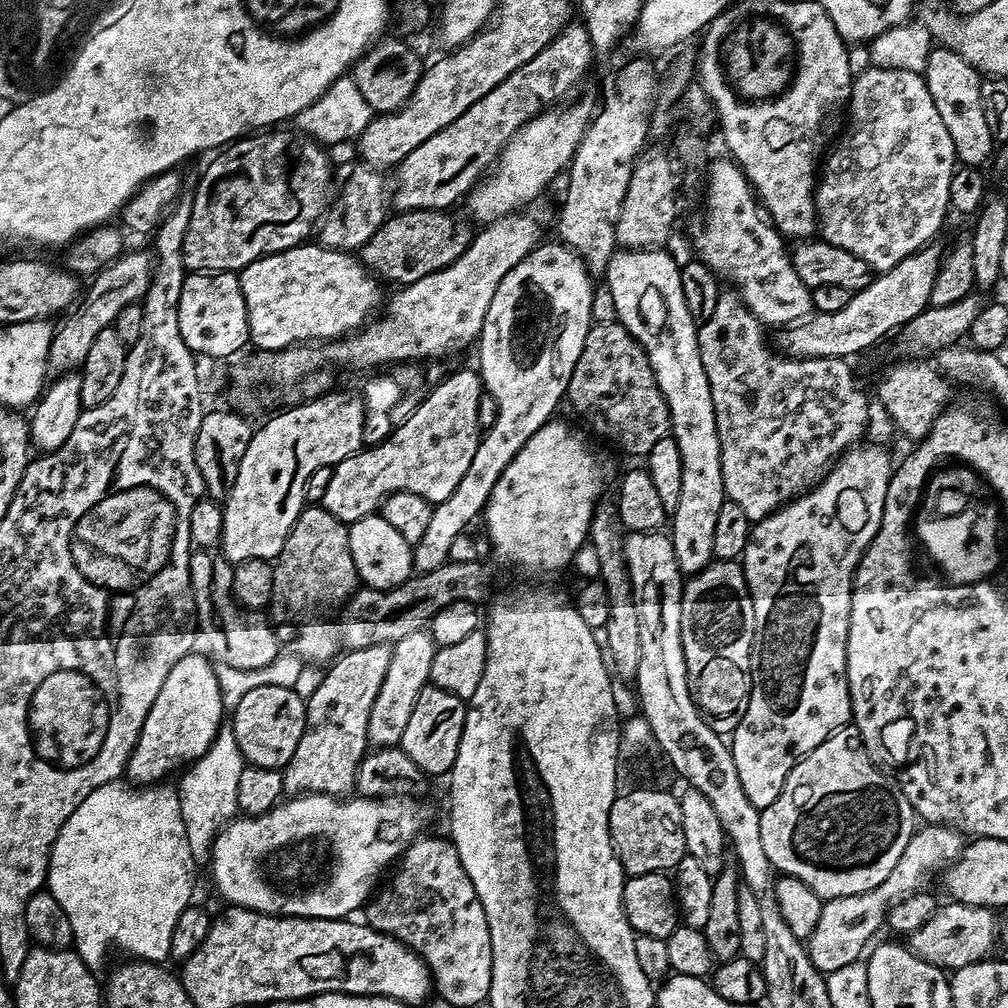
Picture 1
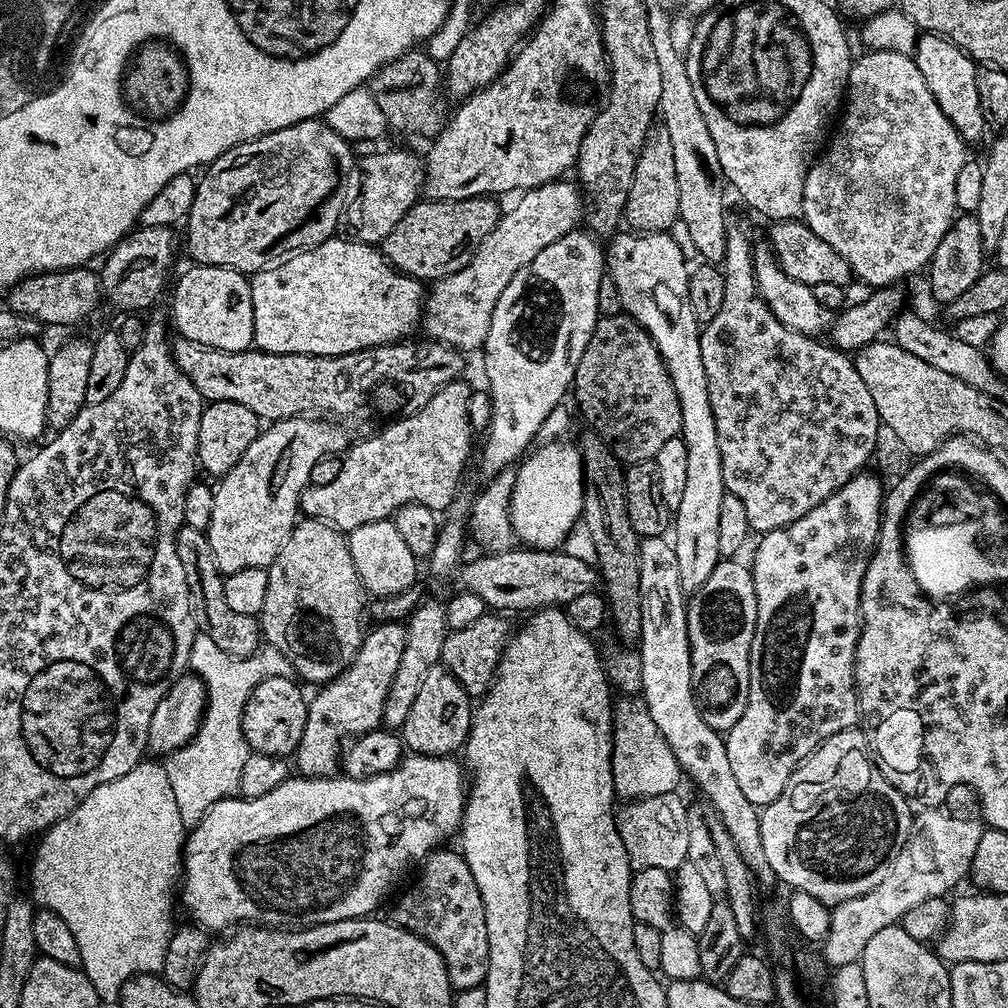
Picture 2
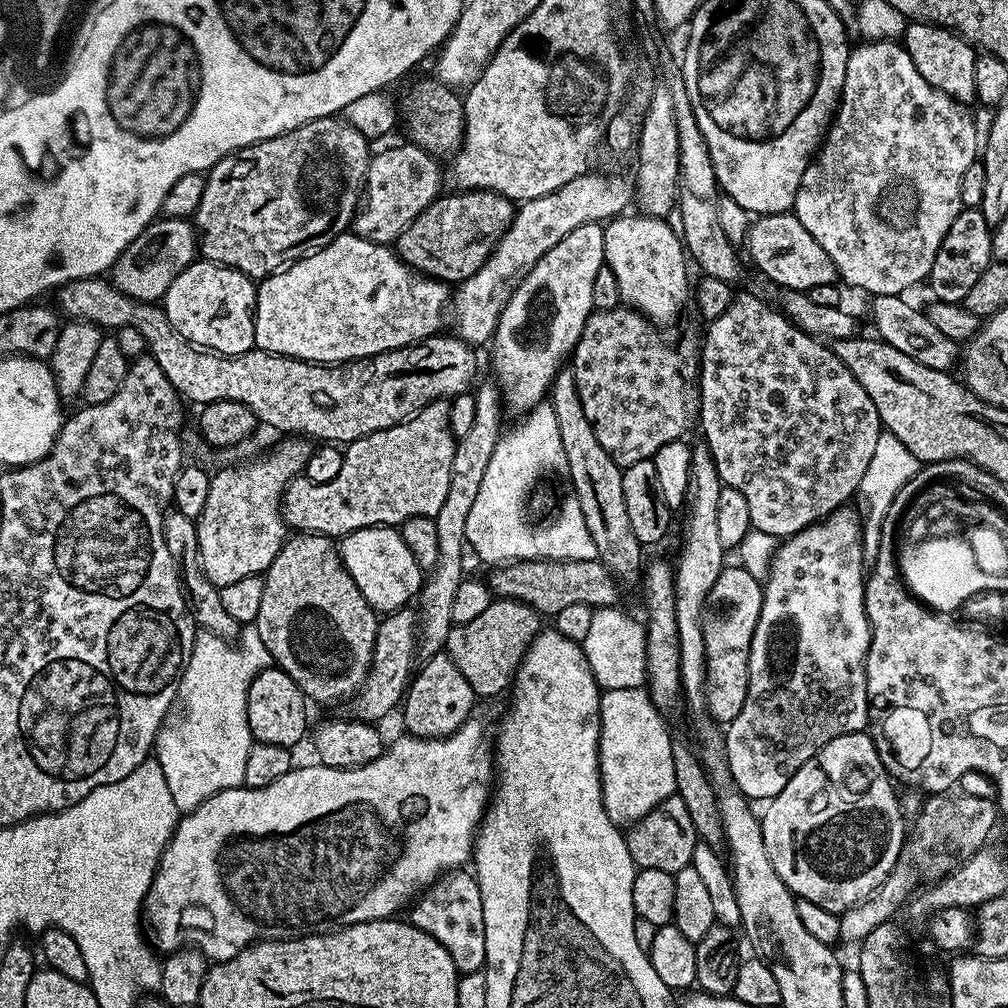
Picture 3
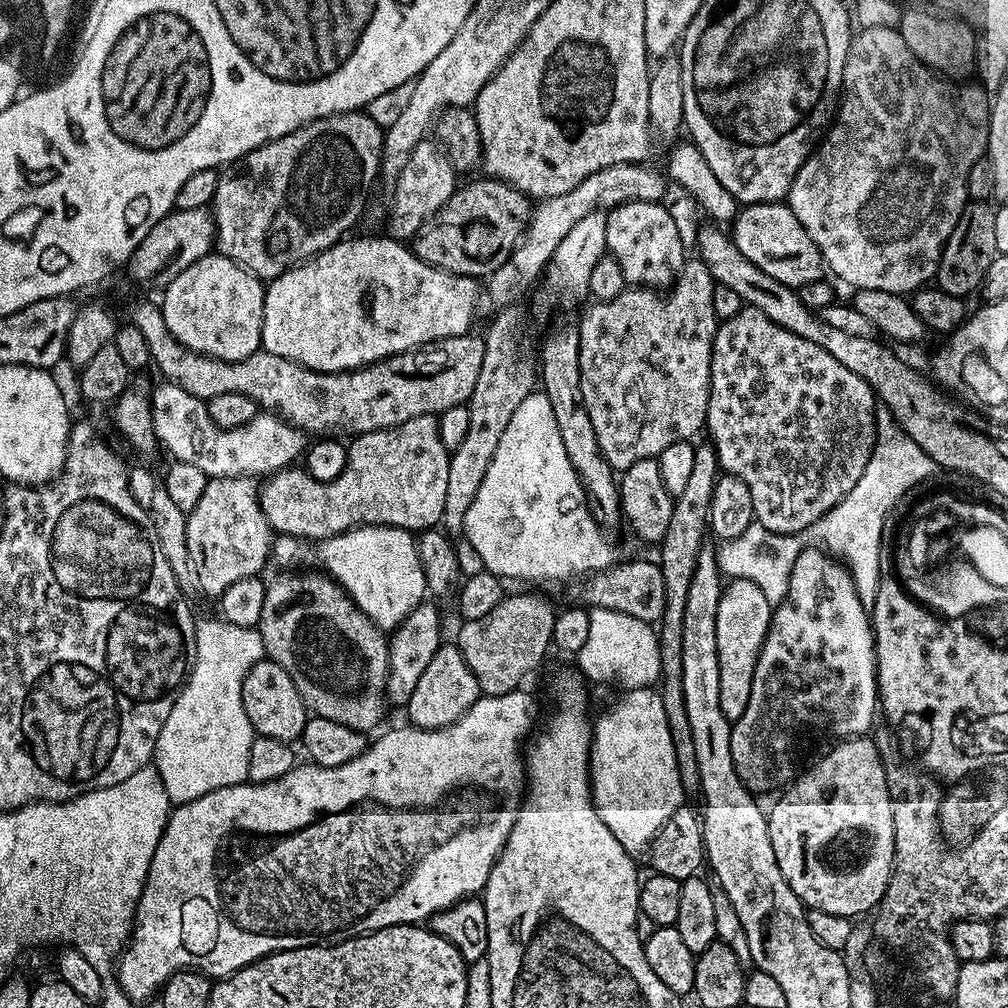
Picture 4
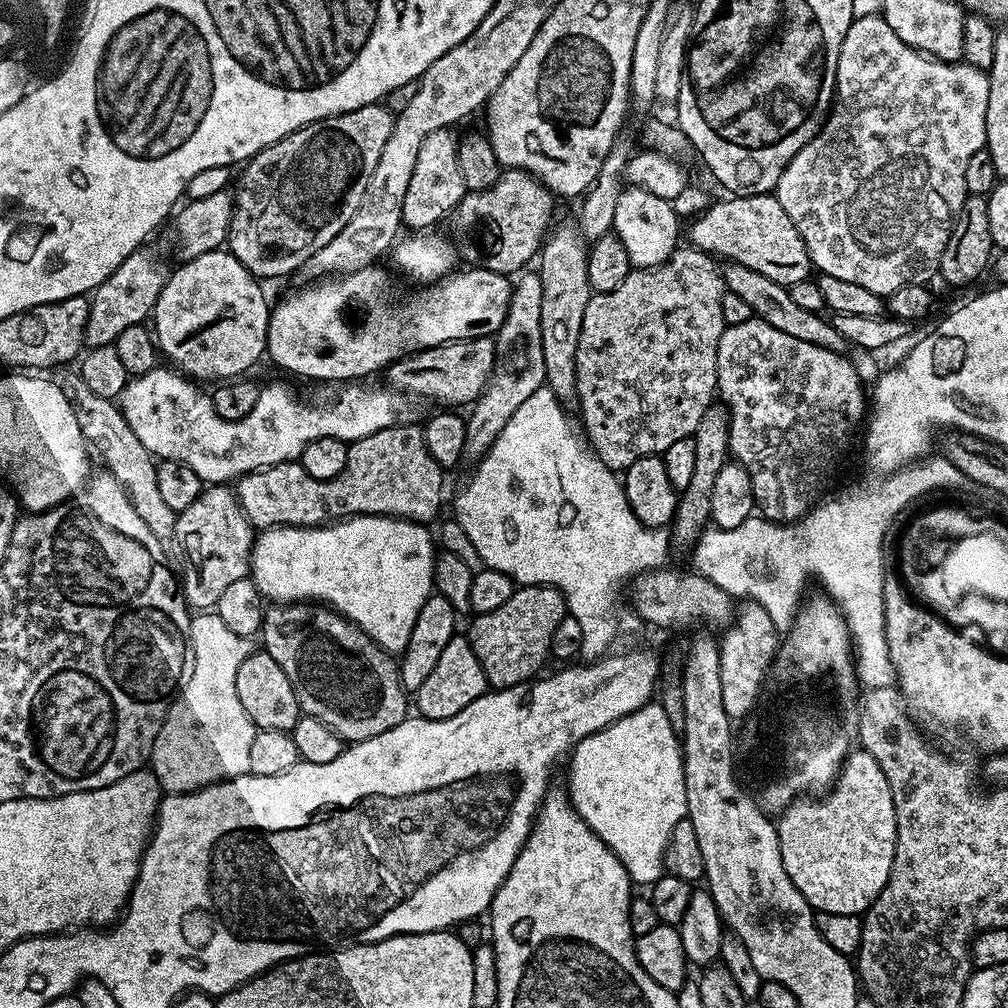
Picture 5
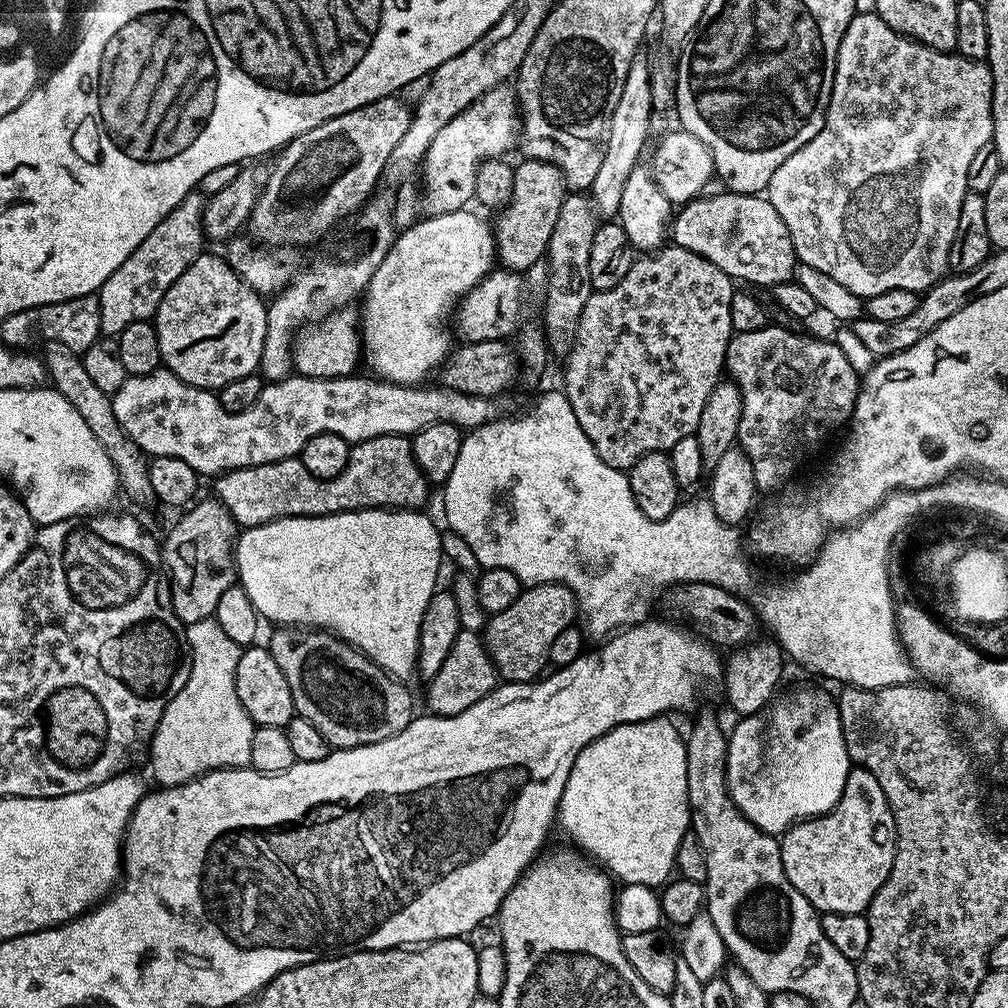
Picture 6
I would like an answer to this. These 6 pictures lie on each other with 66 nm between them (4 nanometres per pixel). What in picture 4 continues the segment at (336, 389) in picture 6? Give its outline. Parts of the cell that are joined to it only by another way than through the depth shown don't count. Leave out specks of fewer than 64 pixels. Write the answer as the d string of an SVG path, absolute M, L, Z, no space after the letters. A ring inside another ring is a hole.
M160 382L156 389L151 389L150 399L152 425L159 445L164 446L172 460L191 462L209 478L264 478L295 465L306 451L305 433L271 411L261 411L242 426L223 428L210 418L205 401L194 398L194 394L186 394L177 384Z

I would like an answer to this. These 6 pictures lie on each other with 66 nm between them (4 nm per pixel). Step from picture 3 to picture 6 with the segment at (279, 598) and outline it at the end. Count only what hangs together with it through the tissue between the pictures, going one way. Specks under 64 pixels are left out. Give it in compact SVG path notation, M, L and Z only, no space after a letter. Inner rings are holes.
M280 626L273 632L276 633L266 647L278 662L278 670L286 674L296 715L311 722L333 749L370 746L394 738L413 720L409 685L384 672L358 648L330 632L299 632L292 626Z

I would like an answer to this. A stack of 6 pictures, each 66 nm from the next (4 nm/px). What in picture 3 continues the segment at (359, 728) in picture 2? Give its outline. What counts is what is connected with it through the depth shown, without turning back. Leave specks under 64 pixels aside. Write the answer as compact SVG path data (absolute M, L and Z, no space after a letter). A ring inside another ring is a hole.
M412 606L389 612L381 619L378 626L378 638L374 642L376 653L372 655L372 668L368 672L368 681L354 697L355 715L359 719L380 722L376 720L390 715L395 708L397 711L401 707L408 685L414 675L414 665L418 660L420 622L417 609Z

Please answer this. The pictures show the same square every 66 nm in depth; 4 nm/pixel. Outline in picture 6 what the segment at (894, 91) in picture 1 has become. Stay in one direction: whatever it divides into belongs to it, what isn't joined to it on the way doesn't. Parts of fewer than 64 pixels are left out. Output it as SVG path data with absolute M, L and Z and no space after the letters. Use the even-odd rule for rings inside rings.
M862 12L852 17L850 26L838 46L836 69L828 109L822 122L822 130L806 142L778 170L774 170L774 178L770 178L766 189L766 199L778 212L778 218L786 224L790 238L794 242L796 258L800 264L814 266L814 270L822 270L822 274L830 274L834 282L846 286L855 296L867 298L874 294L883 294L885 290L910 290L917 294L928 291L932 285L944 279L949 271L948 255L950 242L954 242L954 230L958 230L958 214L962 210L966 186L966 170L974 159L974 154L982 150L982 146L990 143L992 138L992 71L983 60L971 60L955 51L939 52L927 48L924 44L912 40L909 36L895 32L875 12Z

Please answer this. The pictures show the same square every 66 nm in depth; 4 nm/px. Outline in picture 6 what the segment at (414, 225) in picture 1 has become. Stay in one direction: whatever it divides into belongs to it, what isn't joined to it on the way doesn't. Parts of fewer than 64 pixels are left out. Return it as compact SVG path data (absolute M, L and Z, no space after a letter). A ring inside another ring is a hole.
M531 158L521 161L520 165L517 163L512 169L514 190L508 207L494 220L494 235L499 263L509 272L523 274L530 266L534 266L534 262L547 257L550 234L554 234L554 225L562 210L566 185L564 173L558 170L558 166Z

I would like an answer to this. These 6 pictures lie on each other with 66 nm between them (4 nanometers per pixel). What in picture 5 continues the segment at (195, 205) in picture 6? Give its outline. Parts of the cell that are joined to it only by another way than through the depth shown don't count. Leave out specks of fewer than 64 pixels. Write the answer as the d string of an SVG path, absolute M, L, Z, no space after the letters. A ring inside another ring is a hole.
M148 247L135 248L130 258L126 258L126 262L122 262L122 266L118 266L118 270L114 270L114 274L110 274L110 278L106 278L106 282L99 284L91 293L90 318L86 318L84 331L84 342L88 348L115 344L118 334L122 334L126 326L143 324L151 317L158 294L162 294L169 278L170 268L160 264L158 249Z

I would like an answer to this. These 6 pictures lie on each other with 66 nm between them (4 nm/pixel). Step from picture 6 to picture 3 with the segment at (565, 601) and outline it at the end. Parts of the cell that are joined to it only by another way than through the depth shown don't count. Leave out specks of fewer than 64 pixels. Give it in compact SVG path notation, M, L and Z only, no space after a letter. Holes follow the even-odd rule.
M493 599L486 611L474 622L453 624L450 634L444 643L446 654L462 670L466 682L474 690L478 698L484 696L500 696L511 689L516 672L524 655L536 641L536 636L542 631L541 613L517 600Z

